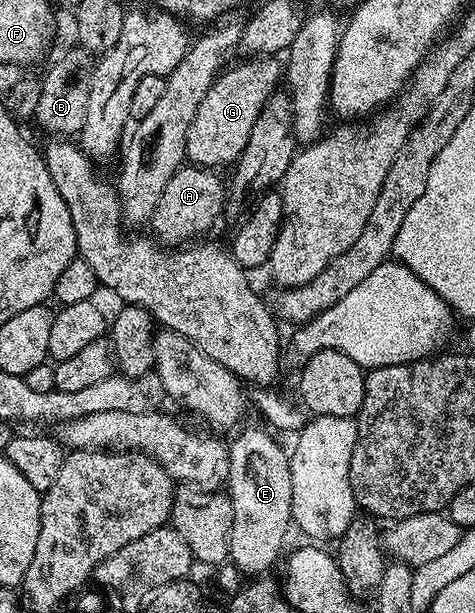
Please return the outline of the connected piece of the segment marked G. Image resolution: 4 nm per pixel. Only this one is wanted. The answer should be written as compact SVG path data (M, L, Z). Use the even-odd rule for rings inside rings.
M249 56L241 61L245 62L230 70L221 70L207 96L203 96L203 104L199 104L195 120L191 120L191 128L187 128L185 156L192 165L222 168L236 163L243 148L247 148L247 136L251 136L251 128L255 120L259 120L259 112L263 112L263 104L282 81L283 66L280 61L277 63L276 57Z

